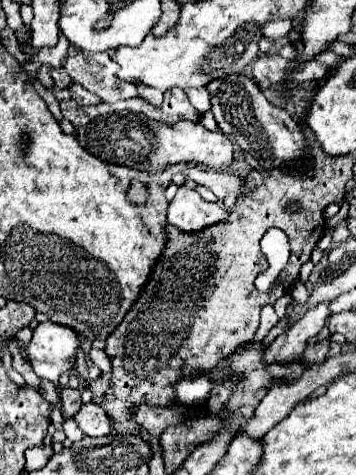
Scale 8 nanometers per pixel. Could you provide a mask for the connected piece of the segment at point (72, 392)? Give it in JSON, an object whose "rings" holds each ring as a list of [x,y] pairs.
{"rings":[[[65,387],[61,391],[61,399],[63,399],[63,415],[67,415],[67,417],[73,417],[77,413],[77,409],[81,409],[81,405],[83,405],[79,389]]]}

